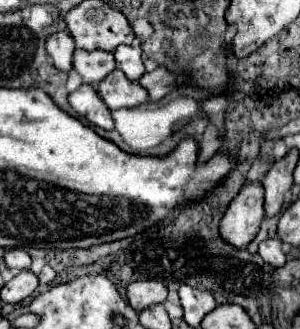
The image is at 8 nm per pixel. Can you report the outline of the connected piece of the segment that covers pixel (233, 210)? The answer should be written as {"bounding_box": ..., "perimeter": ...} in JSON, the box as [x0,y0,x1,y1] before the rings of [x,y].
{"bounding_box":[219,182,263,250],"perimeter":[[[259,182],[245,184],[225,212],[219,224],[219,236],[231,246],[245,250],[257,236],[263,216],[263,186]]]}

